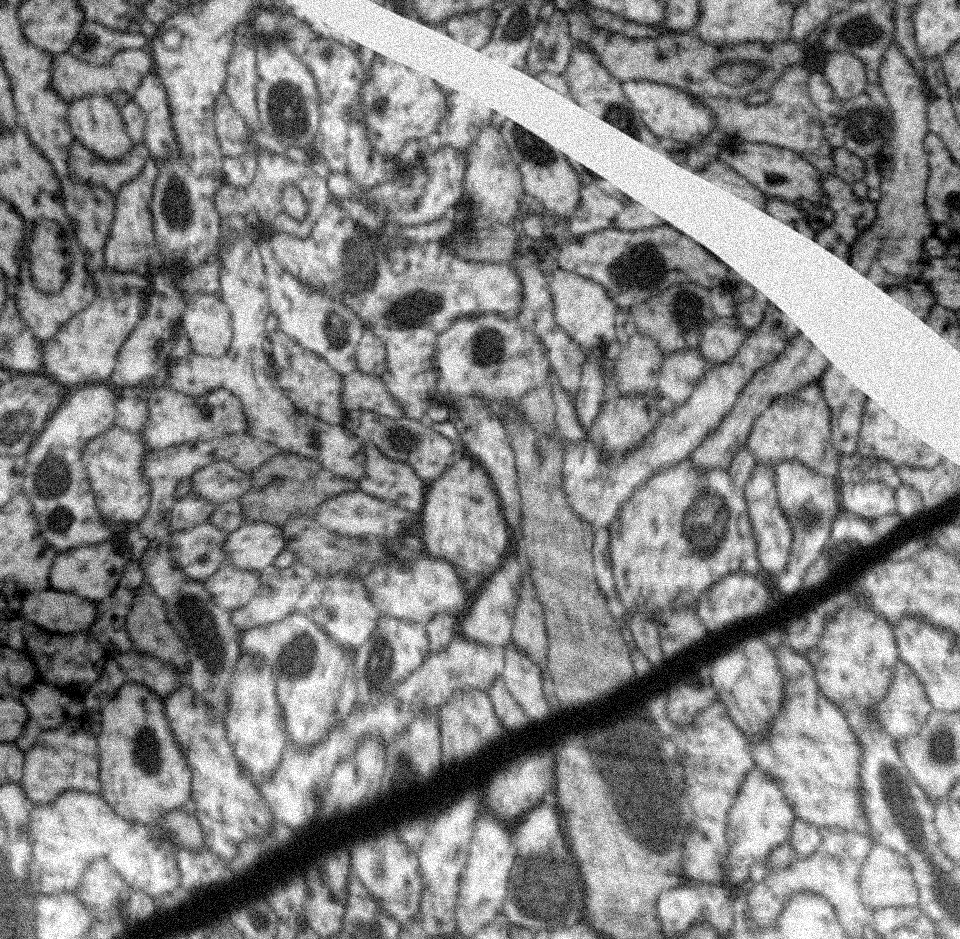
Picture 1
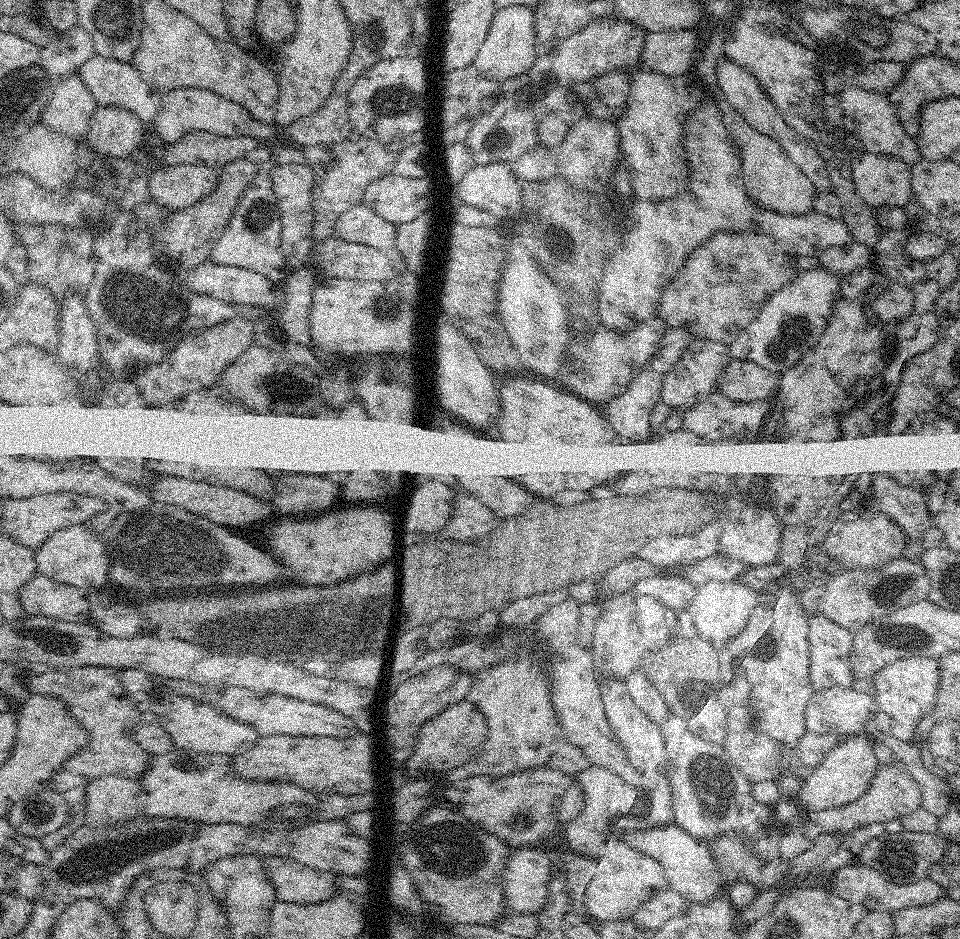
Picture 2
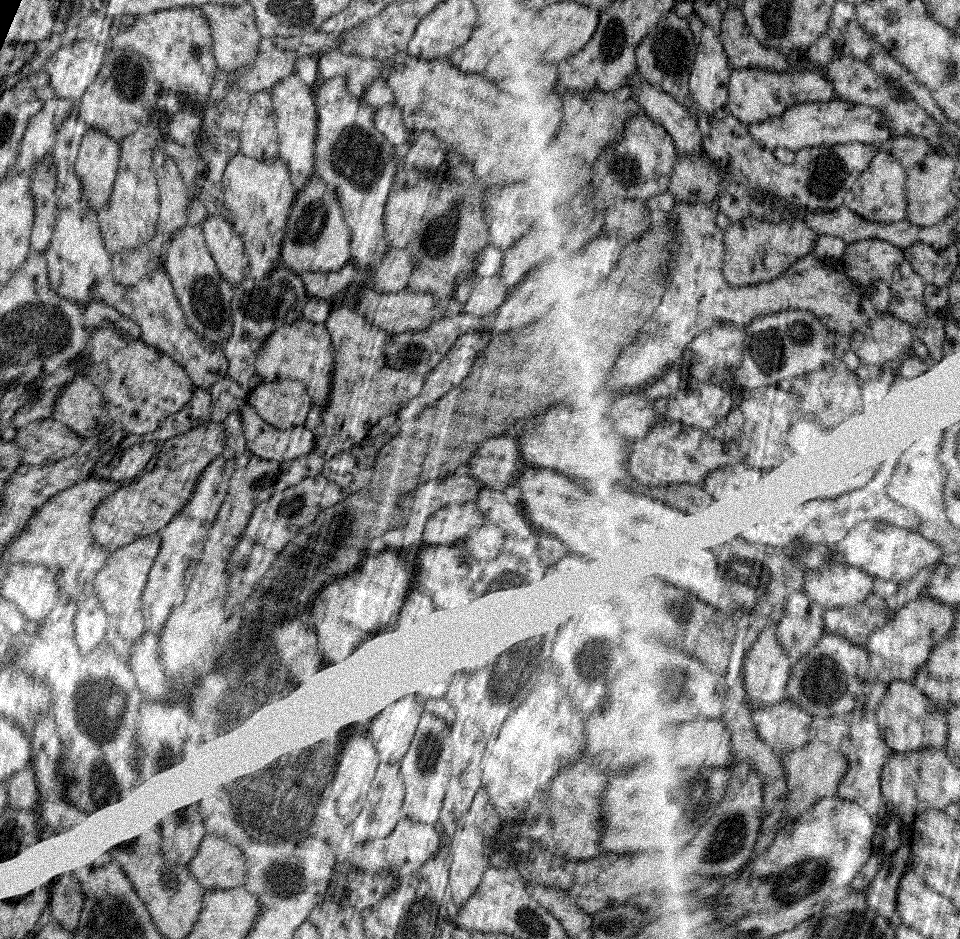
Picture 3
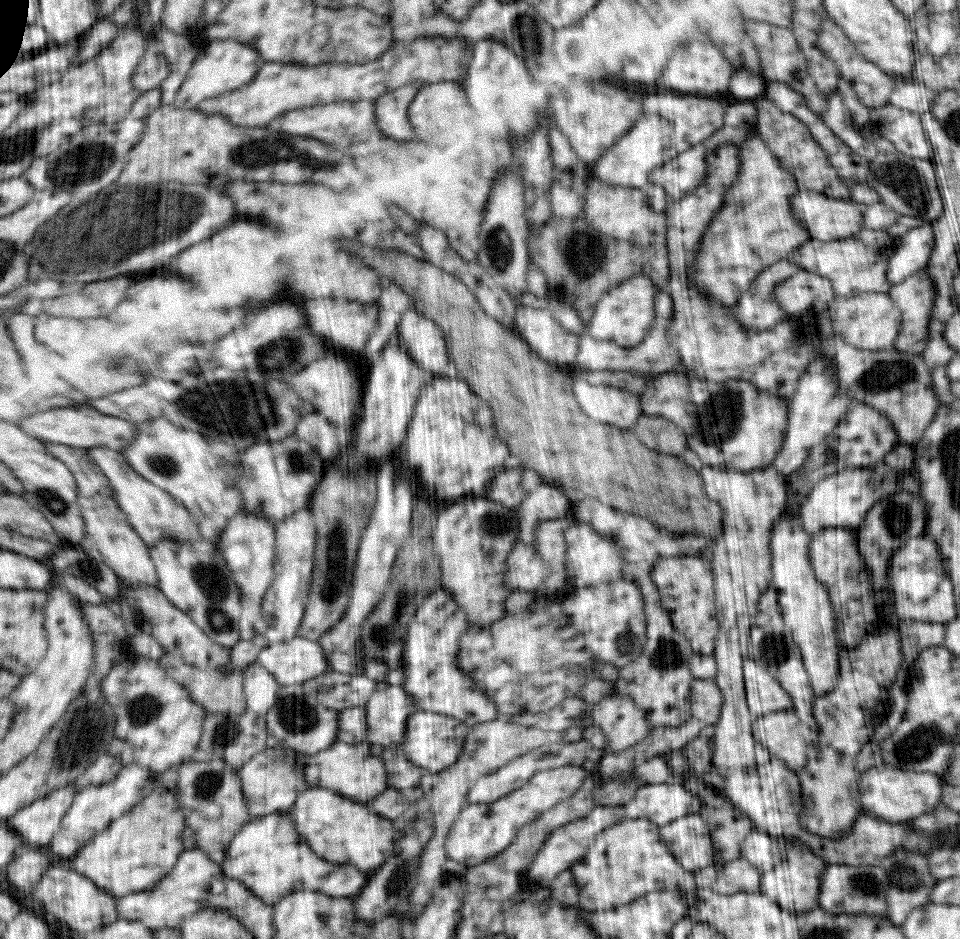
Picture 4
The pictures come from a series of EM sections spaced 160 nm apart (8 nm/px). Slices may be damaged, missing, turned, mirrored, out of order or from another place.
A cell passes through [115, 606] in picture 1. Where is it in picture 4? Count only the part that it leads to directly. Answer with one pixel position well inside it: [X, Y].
[237, 737]

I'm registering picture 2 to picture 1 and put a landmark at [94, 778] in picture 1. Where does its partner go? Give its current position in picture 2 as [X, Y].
[367, 47]

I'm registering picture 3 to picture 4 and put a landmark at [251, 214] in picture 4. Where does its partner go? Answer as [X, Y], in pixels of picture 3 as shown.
[303, 571]

